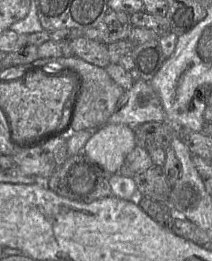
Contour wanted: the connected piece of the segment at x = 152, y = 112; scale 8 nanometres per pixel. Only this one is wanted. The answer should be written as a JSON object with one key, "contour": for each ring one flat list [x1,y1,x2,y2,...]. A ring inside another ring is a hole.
{"contour":[[134,81,108,120,111,124,137,127,146,122,165,121,161,101,149,81]]}

